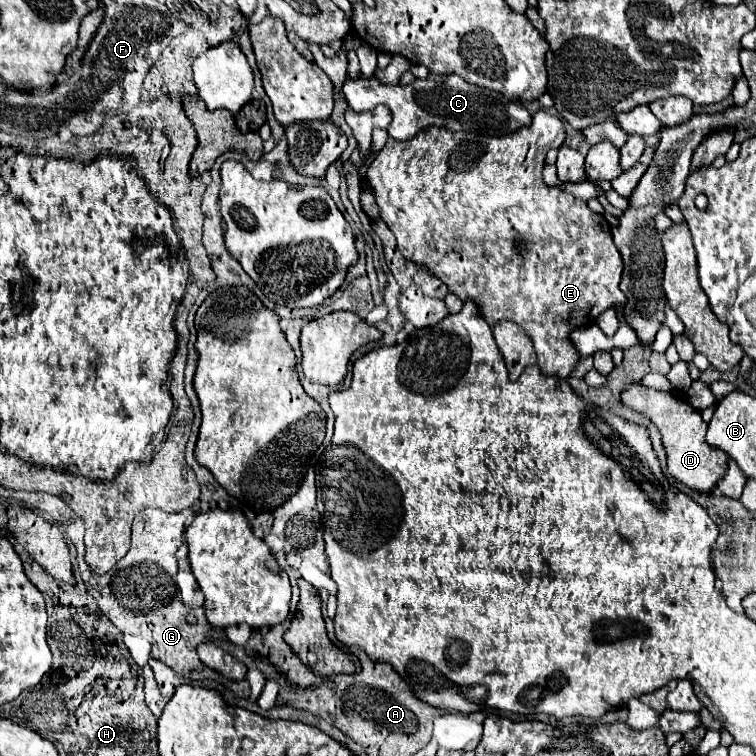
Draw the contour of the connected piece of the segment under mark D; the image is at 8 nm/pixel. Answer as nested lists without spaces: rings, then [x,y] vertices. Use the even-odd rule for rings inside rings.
[[[635,382],[627,390],[623,390],[621,402],[649,416],[651,422],[657,424],[663,436],[663,444],[669,454],[669,474],[673,478],[677,478],[679,482],[683,482],[685,486],[697,492],[711,492],[717,486],[717,482],[727,474],[727,468],[729,468],[727,454],[723,454],[721,450],[711,450],[711,446],[707,446],[705,442],[707,424],[703,422],[701,412],[689,404],[685,394],[651,390]]]

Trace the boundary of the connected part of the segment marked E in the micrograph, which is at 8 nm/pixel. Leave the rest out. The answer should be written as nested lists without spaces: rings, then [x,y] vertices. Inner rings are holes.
[[[539,110],[533,116],[533,124],[529,128],[517,130],[515,134],[507,134],[507,136],[481,136],[481,134],[471,134],[471,132],[453,132],[453,130],[445,130],[441,126],[429,126],[427,130],[421,130],[419,134],[415,134],[413,138],[409,138],[405,142],[389,136],[385,148],[377,154],[377,158],[367,168],[367,174],[365,174],[367,182],[373,188],[373,196],[375,196],[375,202],[379,206],[381,220],[389,226],[389,230],[397,238],[399,252],[407,260],[415,262],[417,266],[425,266],[429,272],[433,272],[449,288],[449,292],[455,294],[459,300],[463,300],[463,302],[473,300],[477,304],[481,316],[491,326],[495,326],[501,320],[517,322],[531,336],[531,340],[535,344],[537,364],[539,364],[541,372],[547,376],[557,376],[557,378],[567,378],[581,358],[577,348],[571,344],[569,334],[577,328],[593,324],[597,320],[597,316],[601,312],[609,310],[611,306],[619,306],[619,304],[627,302],[625,294],[619,290],[623,262],[621,262],[621,254],[619,254],[617,246],[613,244],[609,222],[601,214],[589,210],[585,200],[577,200],[575,196],[567,194],[559,186],[547,186],[541,178],[547,150],[559,148],[563,144],[563,140],[565,140],[563,120],[559,116],[547,112],[547,110]]]

